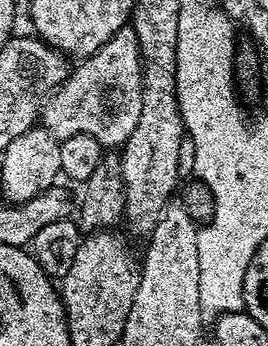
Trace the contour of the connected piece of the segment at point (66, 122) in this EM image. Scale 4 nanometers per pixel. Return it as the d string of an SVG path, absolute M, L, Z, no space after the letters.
M126 25L118 29L94 55L82 58L81 63L52 92L49 100L44 100L39 111L39 123L50 131L57 140L75 137L79 133L87 133L101 143L102 148L117 149L135 133L135 125L139 125L139 109L143 109L141 93L141 54L139 41L135 37L132 26Z

